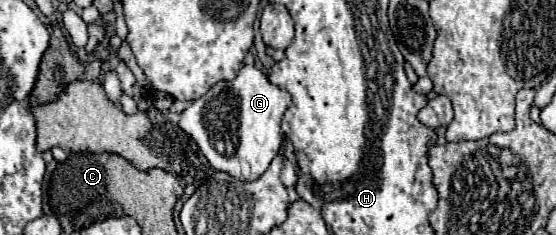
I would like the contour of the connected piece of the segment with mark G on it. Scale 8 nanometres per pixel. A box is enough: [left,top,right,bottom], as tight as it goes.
[179,66,291,180]

